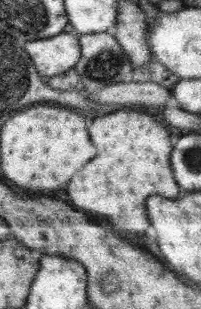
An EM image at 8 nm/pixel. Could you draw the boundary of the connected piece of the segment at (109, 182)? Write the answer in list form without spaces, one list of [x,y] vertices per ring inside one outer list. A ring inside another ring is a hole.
[[[133,107],[127,108],[129,112],[117,112],[115,114],[107,114],[101,118],[95,118],[95,122],[89,126],[89,136],[93,146],[97,148],[97,156],[95,160],[91,160],[89,164],[85,164],[83,170],[77,170],[69,182],[69,198],[75,206],[83,208],[83,210],[91,210],[97,214],[105,214],[111,218],[123,218],[123,220],[133,220],[137,218],[137,234],[143,234],[150,226],[147,210],[145,209],[145,200],[147,196],[167,196],[167,198],[177,198],[179,194],[179,185],[175,182],[174,174],[169,166],[169,154],[171,154],[171,144],[169,144],[169,132],[151,116],[151,110],[137,108],[137,112]]]

